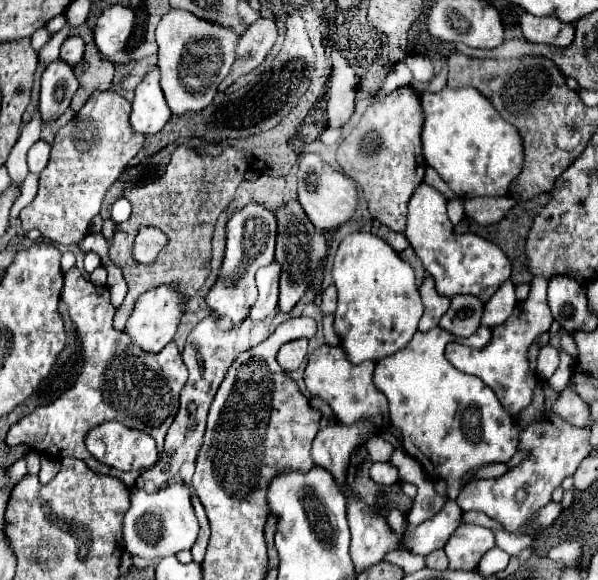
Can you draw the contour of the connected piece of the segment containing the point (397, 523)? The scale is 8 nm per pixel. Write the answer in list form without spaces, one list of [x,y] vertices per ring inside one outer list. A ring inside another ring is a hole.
[[[394,510],[394,512],[390,512],[388,514],[388,524],[390,524],[390,528],[396,532],[396,534],[404,534],[404,530],[406,530],[406,518],[404,518],[404,514],[400,514],[398,510]]]

